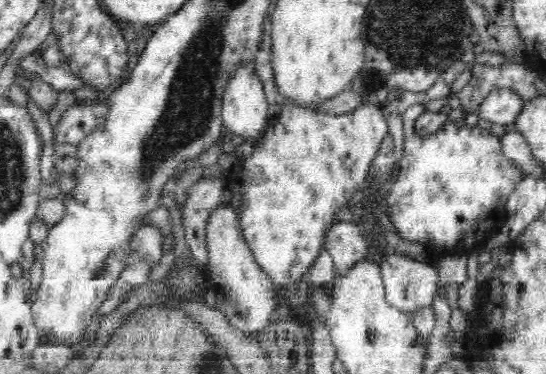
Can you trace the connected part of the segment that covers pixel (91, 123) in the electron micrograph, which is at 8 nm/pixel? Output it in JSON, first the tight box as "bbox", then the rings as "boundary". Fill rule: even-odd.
{"bbox":[55,100,101,145],"boundary":[[[75,100],[73,106],[70,106],[62,115],[55,129],[55,141],[58,143],[71,143],[78,145],[81,139],[89,132],[93,132],[101,125],[100,105],[88,105],[82,102],[78,104]]]}

